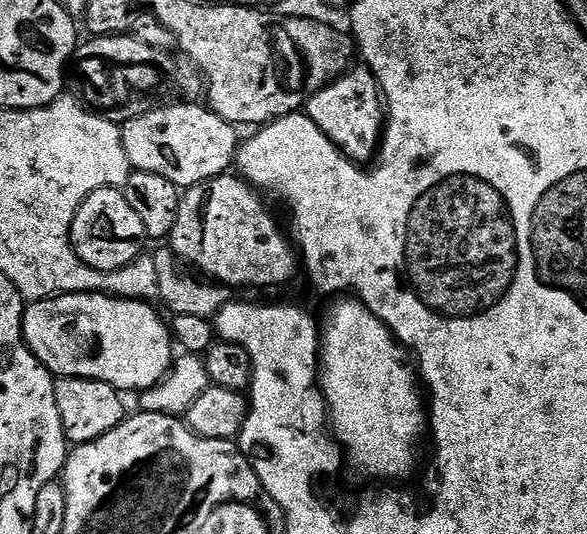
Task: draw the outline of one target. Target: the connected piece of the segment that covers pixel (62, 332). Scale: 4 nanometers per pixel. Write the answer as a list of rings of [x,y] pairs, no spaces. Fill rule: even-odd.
[[[88,293],[86,295],[57,295],[49,299],[36,299],[23,312],[23,342],[26,343],[27,348],[44,363],[47,370],[56,377],[62,377],[64,379],[68,379],[69,377],[92,379],[93,381],[102,381],[103,383],[113,385],[121,393],[128,393],[127,391],[142,393],[160,383],[167,375],[167,372],[170,371],[173,362],[173,354],[171,355],[173,336],[165,319],[163,323],[162,317],[159,316],[151,306],[152,304],[150,302],[141,299],[116,299],[114,295],[100,295],[98,293]]]

